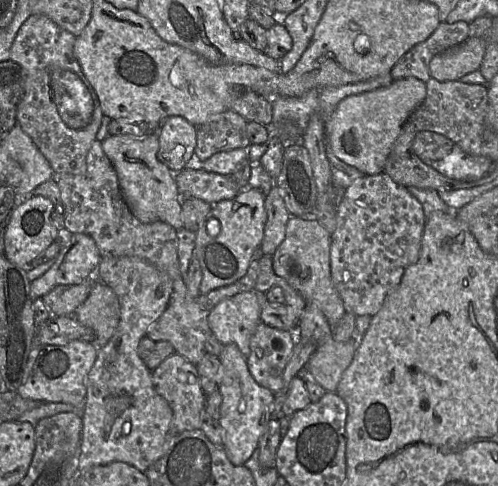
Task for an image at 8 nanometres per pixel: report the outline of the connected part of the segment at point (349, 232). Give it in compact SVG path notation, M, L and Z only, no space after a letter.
M385 172L364 175L342 192L337 207L336 229L331 234L331 279L345 312L373 317L382 308L386 296L399 285L405 269L419 259L426 216L421 203L406 187L395 183Z

